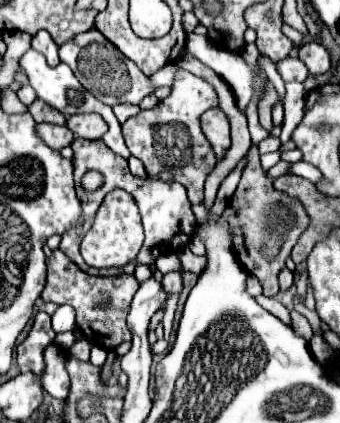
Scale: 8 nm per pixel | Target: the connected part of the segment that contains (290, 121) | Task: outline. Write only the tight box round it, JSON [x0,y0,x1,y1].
[280,82,304,144]

